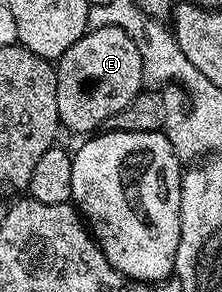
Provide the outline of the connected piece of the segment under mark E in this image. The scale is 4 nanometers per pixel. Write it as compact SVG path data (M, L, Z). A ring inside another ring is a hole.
M103 26L86 31L85 35L79 38L79 42L71 45L63 53L61 59L56 61L55 67L57 69L57 109L59 110L62 129L70 128L73 132L89 132L85 134L96 133L107 122L107 118L111 118L111 114L119 114L119 110L123 110L123 106L127 106L127 102L131 102L131 98L135 98L143 91L143 58L139 58L139 46L126 32L119 30L119 26Z

